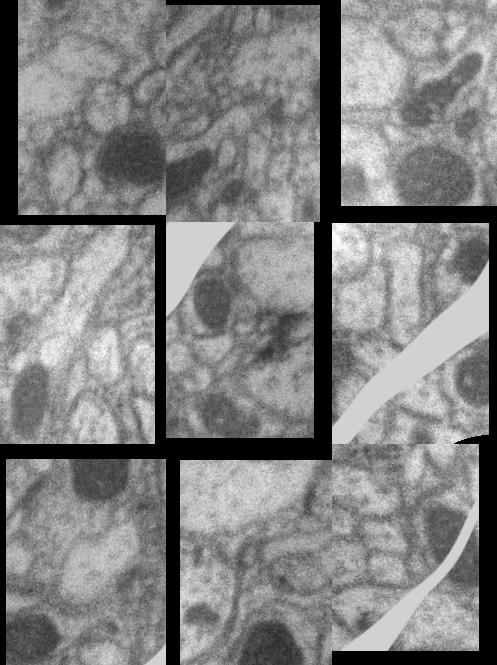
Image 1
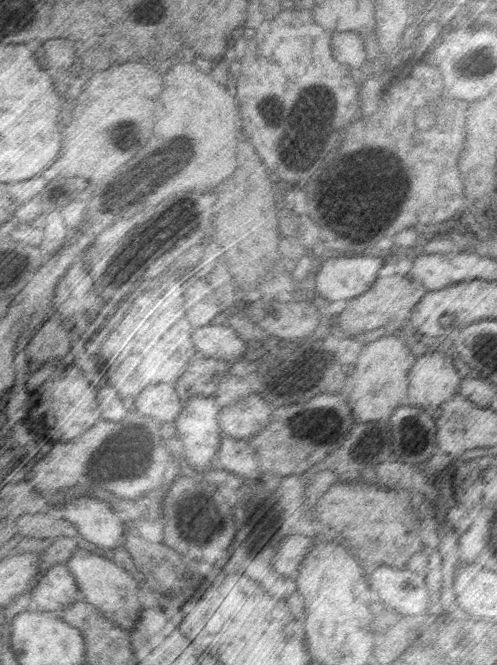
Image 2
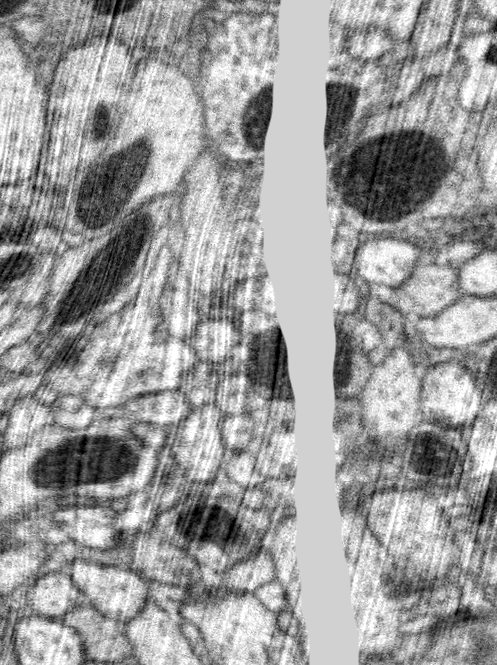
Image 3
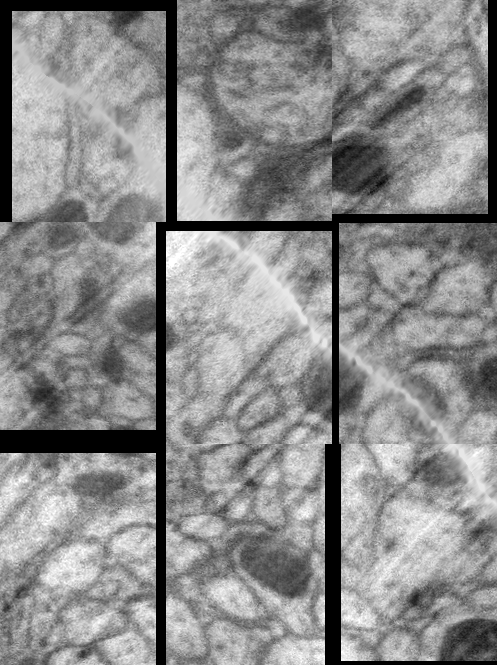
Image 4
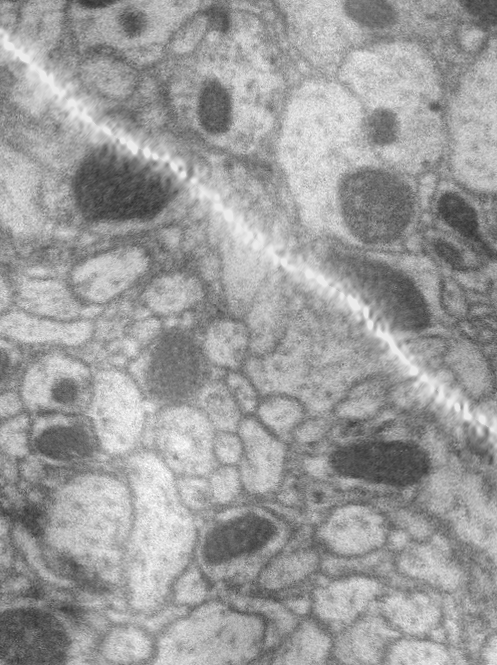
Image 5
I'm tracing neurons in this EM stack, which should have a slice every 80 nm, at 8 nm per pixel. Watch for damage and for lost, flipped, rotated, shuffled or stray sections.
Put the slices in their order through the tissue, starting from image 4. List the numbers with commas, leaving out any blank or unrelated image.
4, 1, 5, 3, 2

